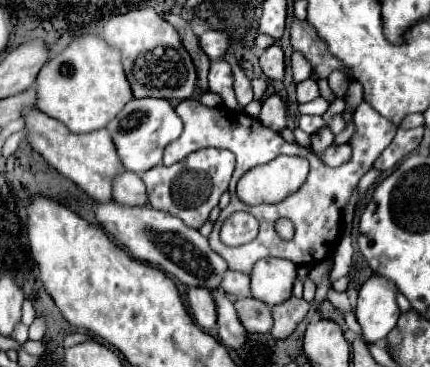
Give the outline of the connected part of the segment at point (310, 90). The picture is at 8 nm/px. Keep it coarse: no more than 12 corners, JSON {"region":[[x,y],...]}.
{"region":[[314,80],[296,85],[299,103],[310,102],[320,96]]}

